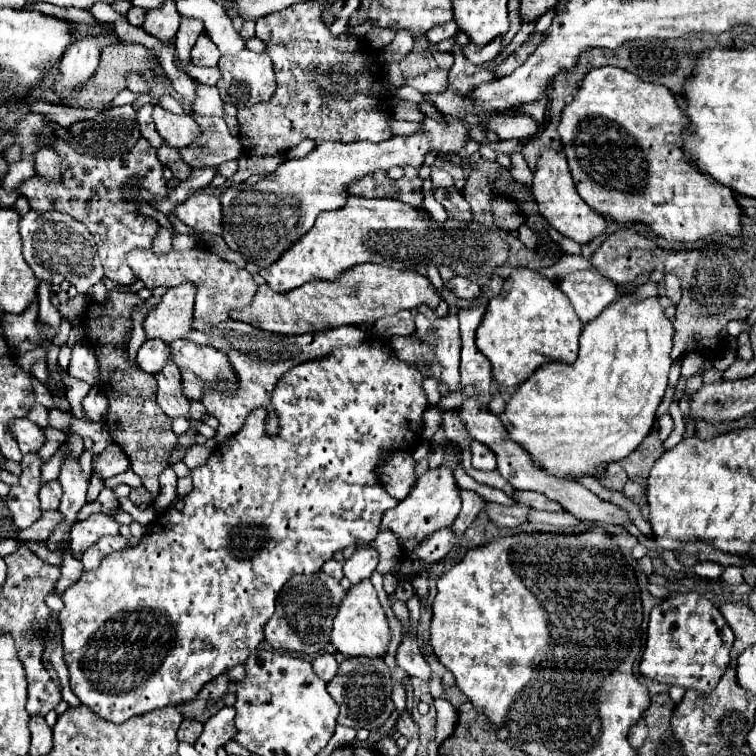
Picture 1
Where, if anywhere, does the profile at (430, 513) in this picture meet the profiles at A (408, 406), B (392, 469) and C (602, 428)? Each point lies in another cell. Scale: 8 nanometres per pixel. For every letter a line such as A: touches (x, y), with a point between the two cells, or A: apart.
A: touches (384, 513)
B: touches (410, 490)
C: apart

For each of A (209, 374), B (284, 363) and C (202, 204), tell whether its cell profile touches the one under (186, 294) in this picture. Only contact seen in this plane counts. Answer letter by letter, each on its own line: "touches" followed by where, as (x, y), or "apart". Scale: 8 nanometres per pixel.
A: touches (176, 339)
B: touches (194, 298)
C: apart

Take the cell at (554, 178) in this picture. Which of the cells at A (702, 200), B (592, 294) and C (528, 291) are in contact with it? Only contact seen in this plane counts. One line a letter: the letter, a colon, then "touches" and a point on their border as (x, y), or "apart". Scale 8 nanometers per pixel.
A: touches (576, 187)
B: apart
C: apart

